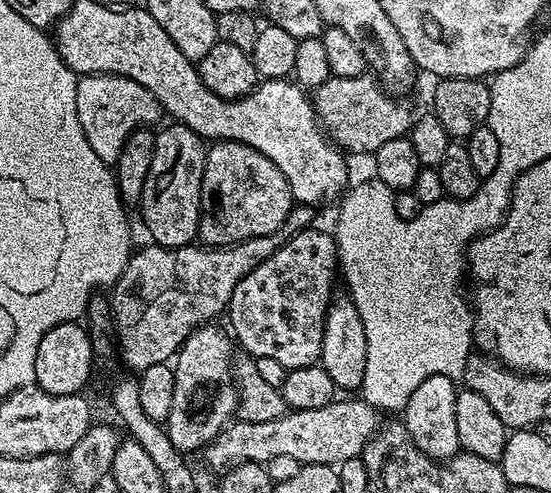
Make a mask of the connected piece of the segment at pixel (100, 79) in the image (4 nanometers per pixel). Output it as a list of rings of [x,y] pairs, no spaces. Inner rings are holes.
[[[86,74],[77,81],[76,103],[78,104],[78,120],[82,124],[82,132],[86,132],[86,140],[90,140],[90,148],[102,161],[114,164],[127,138],[141,127],[148,128],[162,118],[158,100],[138,80],[130,80],[117,74]]]

